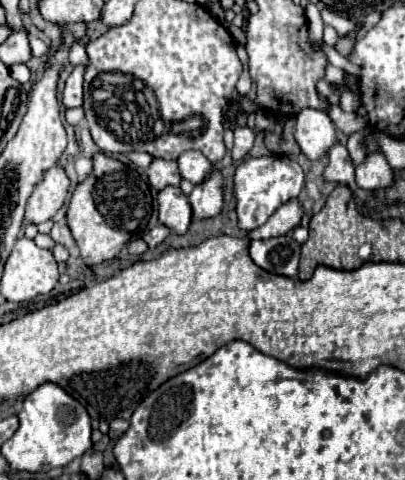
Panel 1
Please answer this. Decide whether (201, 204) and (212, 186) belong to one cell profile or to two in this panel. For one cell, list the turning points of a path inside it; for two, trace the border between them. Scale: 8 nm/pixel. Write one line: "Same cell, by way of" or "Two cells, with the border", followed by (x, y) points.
Same cell, by way of (212, 197)

